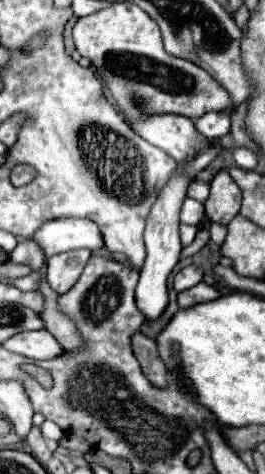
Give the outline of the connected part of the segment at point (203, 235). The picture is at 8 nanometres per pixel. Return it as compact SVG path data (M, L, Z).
M204 216L204 218L202 218L202 222L200 222L200 226L198 226L198 232L196 234L194 241L190 245L182 248L180 258L193 256L209 242L209 227L210 220L208 220L206 216Z

